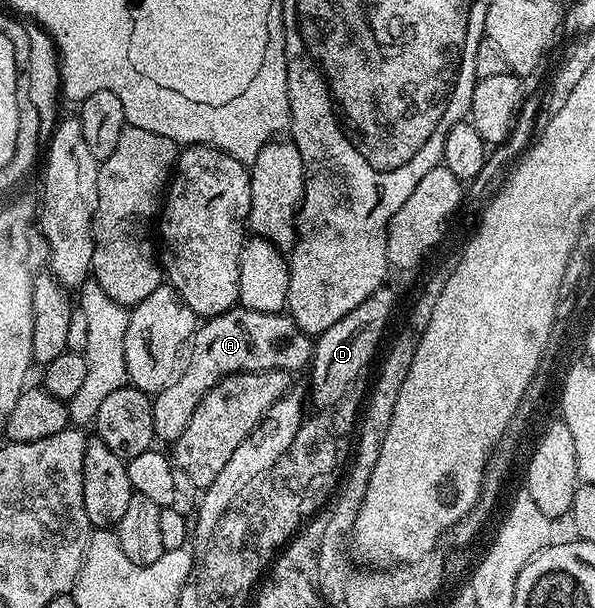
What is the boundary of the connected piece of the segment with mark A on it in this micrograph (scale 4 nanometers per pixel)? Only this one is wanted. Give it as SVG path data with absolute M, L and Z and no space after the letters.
M242 306L230 308L219 316L204 319L196 327L194 336L189 341L190 351L195 351L191 361L182 365L181 371L166 384L161 391L154 393L153 430L156 441L164 440L167 446L174 445L193 410L205 398L205 394L218 380L226 376L236 376L239 372L289 372L298 374L310 365L313 355L313 340L302 332L290 314L277 312L254 312Z

